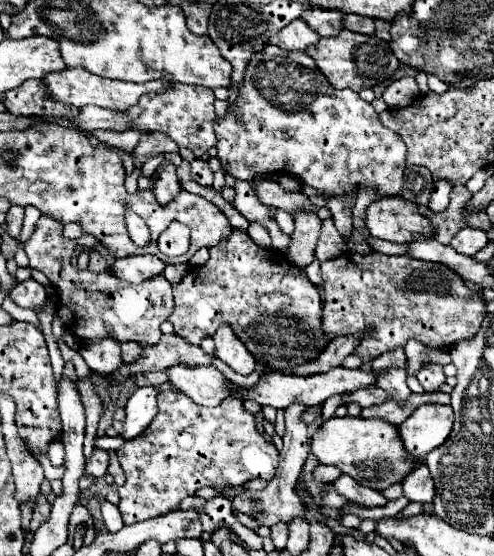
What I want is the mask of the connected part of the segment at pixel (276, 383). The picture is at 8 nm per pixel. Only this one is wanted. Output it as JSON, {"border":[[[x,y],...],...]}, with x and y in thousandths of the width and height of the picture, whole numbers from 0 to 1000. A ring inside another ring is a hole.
{"border":[[[684,658],[684,662],[664,665],[656,673],[636,673],[636,676],[619,676],[619,680],[579,676],[579,673],[563,673],[563,669],[551,669],[551,673],[538,673],[538,676],[530,673],[518,698],[510,698],[510,701],[486,698],[486,709],[494,716],[518,719],[530,730],[555,730],[555,734],[579,734],[579,730],[587,730],[595,723],[619,723],[623,730],[644,730],[644,727],[660,723],[668,712],[676,712],[676,709],[713,705],[713,701],[725,701],[725,698],[741,698],[749,691],[757,691],[757,669],[704,665],[704,662]]]}

